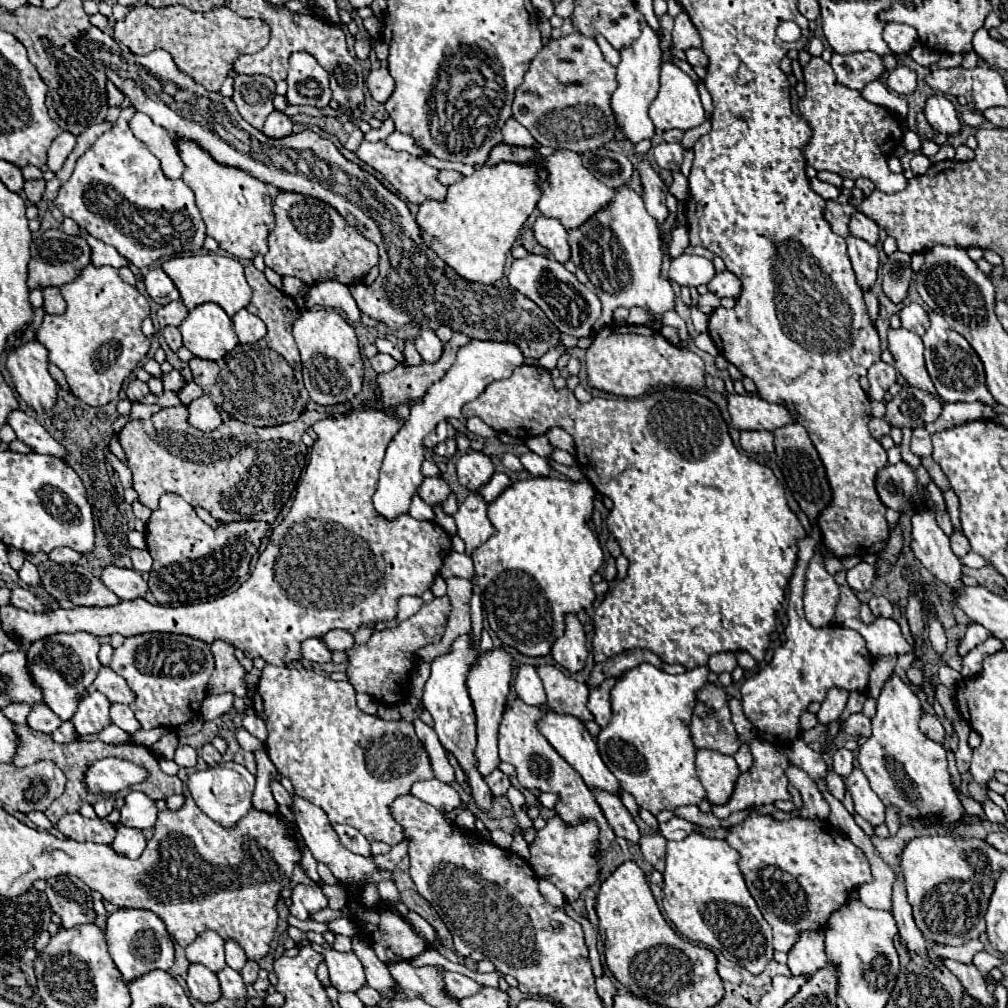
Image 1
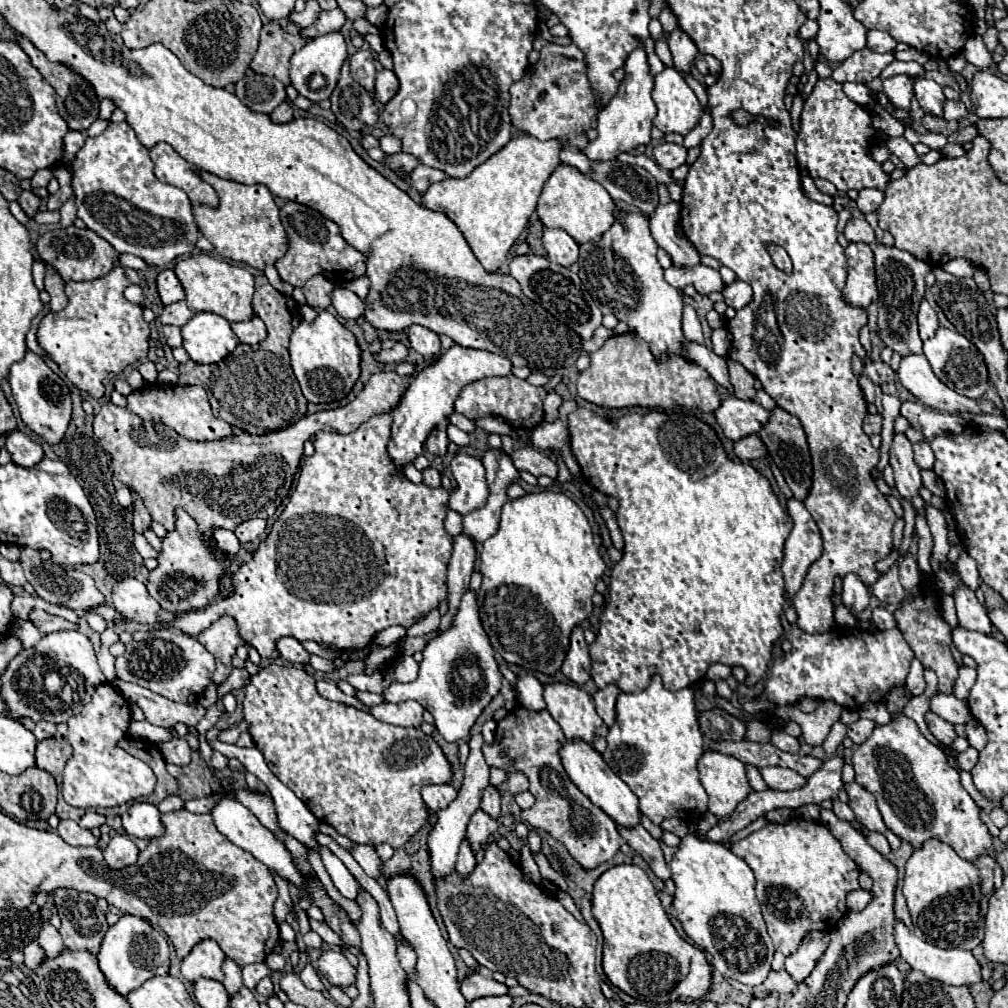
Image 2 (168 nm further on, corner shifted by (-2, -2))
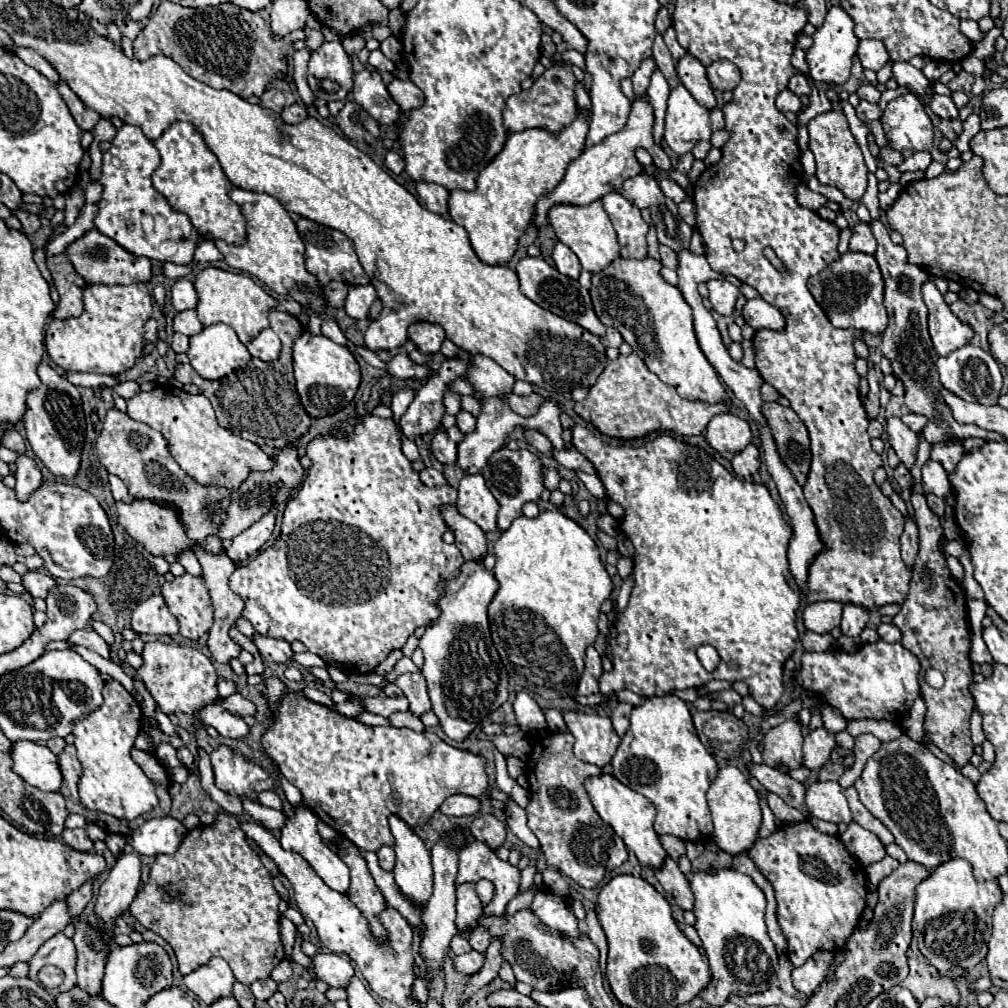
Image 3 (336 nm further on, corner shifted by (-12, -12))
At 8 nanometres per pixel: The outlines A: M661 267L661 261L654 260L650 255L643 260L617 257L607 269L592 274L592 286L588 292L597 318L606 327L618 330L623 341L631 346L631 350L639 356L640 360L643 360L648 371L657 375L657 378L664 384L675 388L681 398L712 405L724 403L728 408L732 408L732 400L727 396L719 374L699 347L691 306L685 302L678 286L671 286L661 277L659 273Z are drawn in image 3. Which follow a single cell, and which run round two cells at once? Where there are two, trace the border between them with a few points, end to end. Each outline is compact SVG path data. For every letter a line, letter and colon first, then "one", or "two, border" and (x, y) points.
A: one

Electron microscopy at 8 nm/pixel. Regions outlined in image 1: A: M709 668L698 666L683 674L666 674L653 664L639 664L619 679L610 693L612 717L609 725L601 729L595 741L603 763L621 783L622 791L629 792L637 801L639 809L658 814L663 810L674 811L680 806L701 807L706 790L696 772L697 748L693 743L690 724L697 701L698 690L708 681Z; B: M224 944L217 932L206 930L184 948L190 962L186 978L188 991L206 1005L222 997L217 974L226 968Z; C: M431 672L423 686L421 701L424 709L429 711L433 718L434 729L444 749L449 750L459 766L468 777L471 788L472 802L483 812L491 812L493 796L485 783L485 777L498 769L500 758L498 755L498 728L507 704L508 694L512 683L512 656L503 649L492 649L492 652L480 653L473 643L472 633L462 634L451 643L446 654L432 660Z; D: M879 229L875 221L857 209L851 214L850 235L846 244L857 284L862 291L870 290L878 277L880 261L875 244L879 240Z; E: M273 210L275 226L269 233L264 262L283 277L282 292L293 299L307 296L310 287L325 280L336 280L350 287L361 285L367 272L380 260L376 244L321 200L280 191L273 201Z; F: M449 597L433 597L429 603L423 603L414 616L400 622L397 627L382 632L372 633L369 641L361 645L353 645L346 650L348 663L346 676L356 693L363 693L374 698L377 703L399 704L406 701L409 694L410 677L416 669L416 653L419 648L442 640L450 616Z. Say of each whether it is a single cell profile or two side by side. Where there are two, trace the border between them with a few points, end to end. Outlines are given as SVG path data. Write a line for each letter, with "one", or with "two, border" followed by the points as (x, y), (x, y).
A: one
B: two, border (190, 963), (202, 963), (216, 974)
C: two, border (480, 653), (469, 670), (465, 684), (475, 714), (475, 766), (484, 778)
D: two, border (850, 235), (860, 237), (874, 245)
E: two, border (283, 277), (287, 275), (298, 277), (309, 287)
F: one

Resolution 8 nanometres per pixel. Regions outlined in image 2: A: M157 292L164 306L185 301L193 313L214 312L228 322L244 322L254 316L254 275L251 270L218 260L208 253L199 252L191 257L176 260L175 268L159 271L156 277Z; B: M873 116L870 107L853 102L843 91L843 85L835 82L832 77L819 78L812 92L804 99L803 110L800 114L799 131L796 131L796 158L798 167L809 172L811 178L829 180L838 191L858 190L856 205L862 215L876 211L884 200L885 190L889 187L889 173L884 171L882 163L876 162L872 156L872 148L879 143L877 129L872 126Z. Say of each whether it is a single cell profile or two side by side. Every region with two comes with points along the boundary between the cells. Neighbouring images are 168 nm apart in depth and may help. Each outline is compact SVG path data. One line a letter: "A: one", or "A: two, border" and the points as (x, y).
A: two, border (173, 269), (172, 271), (184, 292), (185, 300)
B: two, border (858, 190), (863, 187), (874, 187), (883, 193)

